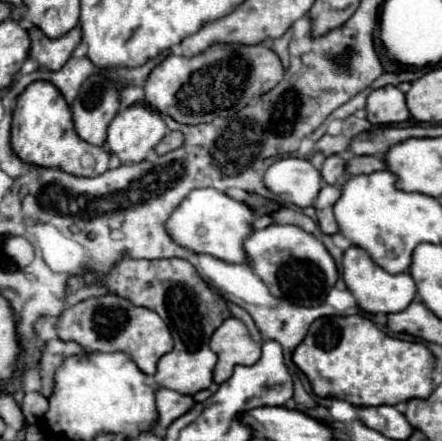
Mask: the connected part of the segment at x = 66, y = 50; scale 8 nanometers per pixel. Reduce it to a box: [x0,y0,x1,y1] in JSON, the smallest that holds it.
[28,27,82,71]

